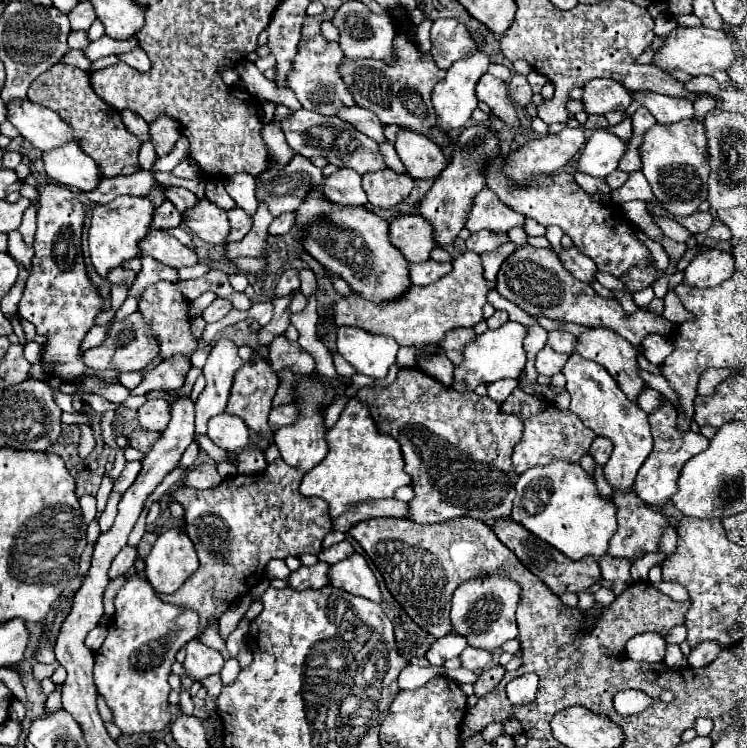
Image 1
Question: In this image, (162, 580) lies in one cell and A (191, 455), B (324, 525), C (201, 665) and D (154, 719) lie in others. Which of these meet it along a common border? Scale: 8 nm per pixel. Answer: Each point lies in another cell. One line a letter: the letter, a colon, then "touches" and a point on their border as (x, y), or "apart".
A: apart
B: touches (193, 573)
C: apart
D: touches (151, 586)

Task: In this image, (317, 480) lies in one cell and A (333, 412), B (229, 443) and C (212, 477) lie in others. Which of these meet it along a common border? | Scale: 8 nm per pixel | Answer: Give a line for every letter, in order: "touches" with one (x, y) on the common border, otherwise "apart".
A: touches (339, 415)
B: apart
C: apart

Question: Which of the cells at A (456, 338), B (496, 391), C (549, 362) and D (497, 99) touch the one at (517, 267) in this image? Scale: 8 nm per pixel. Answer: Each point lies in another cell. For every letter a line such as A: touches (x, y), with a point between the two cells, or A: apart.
A: apart
B: apart
C: apart
D: apart

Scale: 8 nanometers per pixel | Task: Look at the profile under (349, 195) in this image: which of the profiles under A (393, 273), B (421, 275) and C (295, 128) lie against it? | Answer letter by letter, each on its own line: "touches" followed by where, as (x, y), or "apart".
A: touches (336, 204)
B: apart
C: touches (352, 170)

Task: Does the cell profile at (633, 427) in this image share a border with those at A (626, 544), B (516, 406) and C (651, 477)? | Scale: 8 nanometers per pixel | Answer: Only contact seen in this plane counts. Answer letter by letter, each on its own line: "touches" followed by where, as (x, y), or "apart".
A: touches (621, 489)
B: touches (582, 422)
C: touches (648, 454)

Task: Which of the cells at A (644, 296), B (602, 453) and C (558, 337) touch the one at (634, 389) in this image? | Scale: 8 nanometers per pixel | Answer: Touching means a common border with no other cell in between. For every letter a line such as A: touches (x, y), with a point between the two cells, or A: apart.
A: apart
B: apart
C: touches (576, 344)

